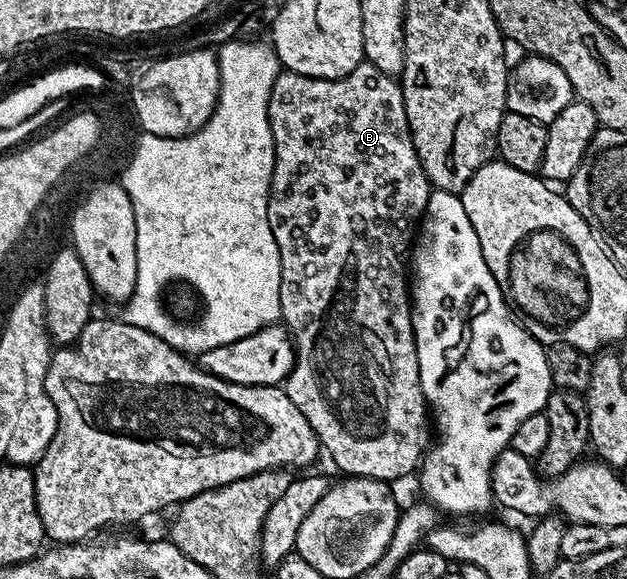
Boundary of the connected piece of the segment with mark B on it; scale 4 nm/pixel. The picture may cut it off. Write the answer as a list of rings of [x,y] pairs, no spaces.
[[[366,63],[359,65],[349,76],[336,81],[283,71],[273,83],[273,91],[269,95],[269,123],[275,144],[275,166],[267,218],[273,231],[273,239],[277,239],[277,251],[281,259],[281,321],[295,342],[295,365],[286,379],[285,392],[297,411],[301,411],[301,415],[309,419],[309,427],[313,427],[319,437],[322,452],[331,456],[332,463],[343,472],[340,474],[396,483],[395,481],[410,473],[412,476],[418,470],[433,437],[429,428],[427,400],[421,389],[421,375],[417,367],[417,347],[409,296],[409,250],[423,212],[426,211],[433,186],[413,147],[409,119],[405,115],[402,84],[396,78],[385,75],[385,71],[377,71],[377,67]]]

